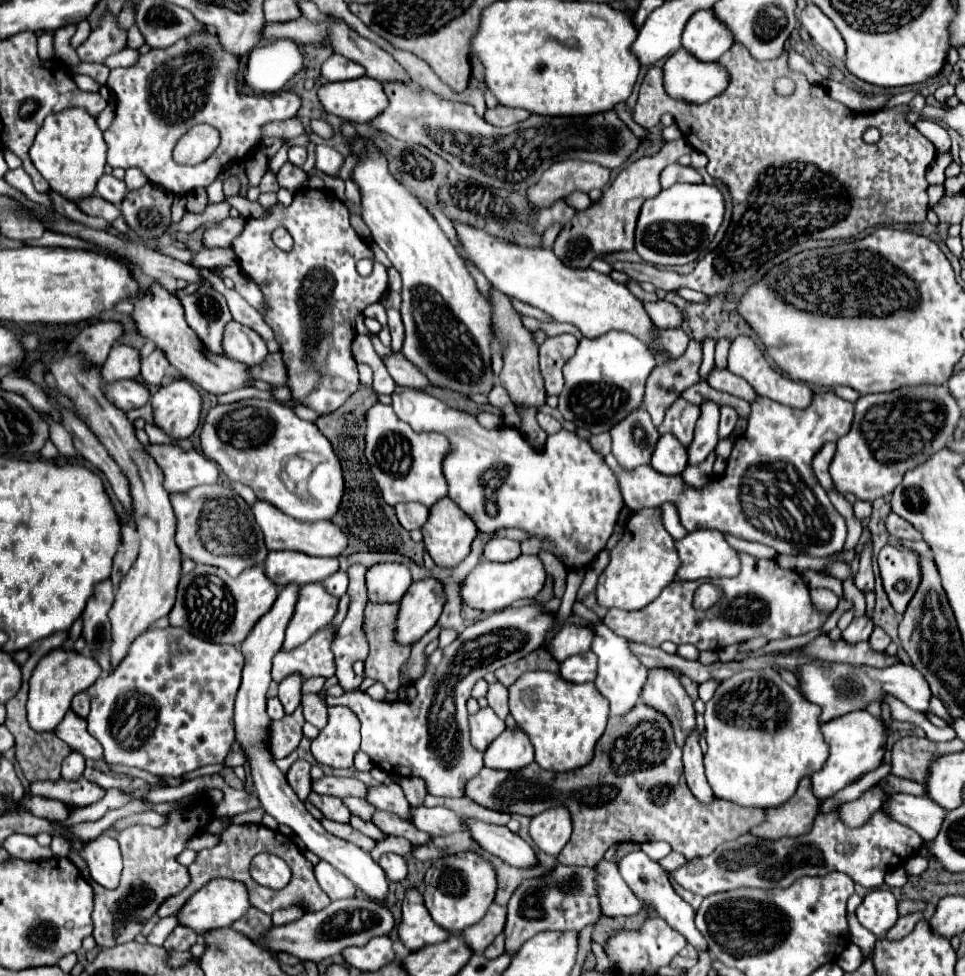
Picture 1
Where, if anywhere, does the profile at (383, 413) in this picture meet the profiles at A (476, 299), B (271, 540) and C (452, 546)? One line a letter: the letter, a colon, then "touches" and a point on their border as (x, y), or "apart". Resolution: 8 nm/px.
A: apart
B: apart
C: touches (437, 501)

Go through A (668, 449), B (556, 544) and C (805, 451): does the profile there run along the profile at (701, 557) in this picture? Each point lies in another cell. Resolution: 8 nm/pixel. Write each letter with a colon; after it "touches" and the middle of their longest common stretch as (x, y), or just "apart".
A: apart
B: apart
C: touches (708, 528)

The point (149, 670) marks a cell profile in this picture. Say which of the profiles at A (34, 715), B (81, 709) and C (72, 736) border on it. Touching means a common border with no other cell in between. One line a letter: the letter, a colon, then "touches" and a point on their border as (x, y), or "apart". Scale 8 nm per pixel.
A: touches (93, 682)
B: touches (90, 703)
C: touches (95, 739)

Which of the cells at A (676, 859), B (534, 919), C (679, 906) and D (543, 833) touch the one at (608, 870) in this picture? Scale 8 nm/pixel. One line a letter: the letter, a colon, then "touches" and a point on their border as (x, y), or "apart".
A: apart
B: touches (596, 892)
C: touches (631, 889)
D: apart

